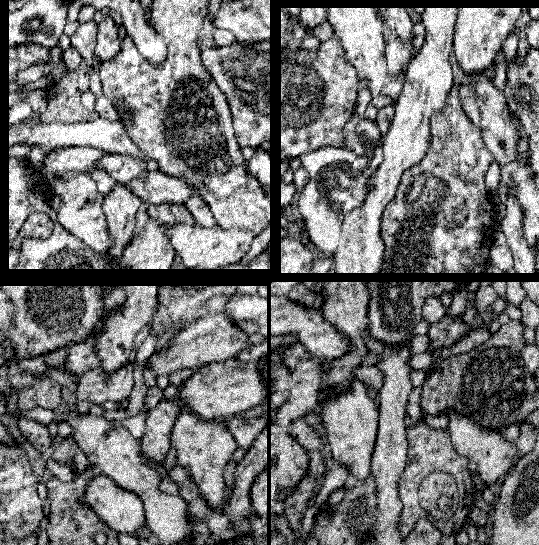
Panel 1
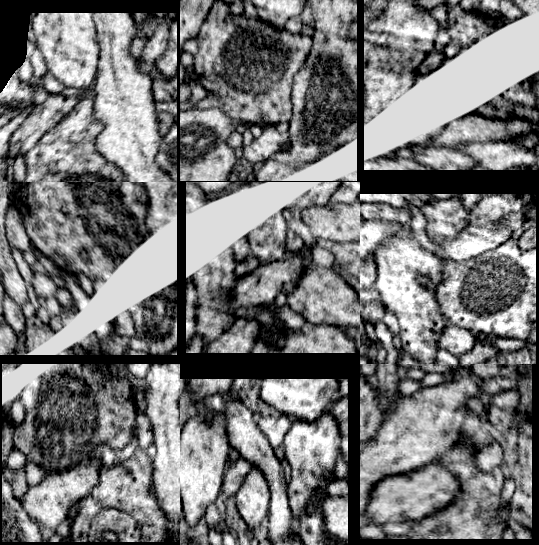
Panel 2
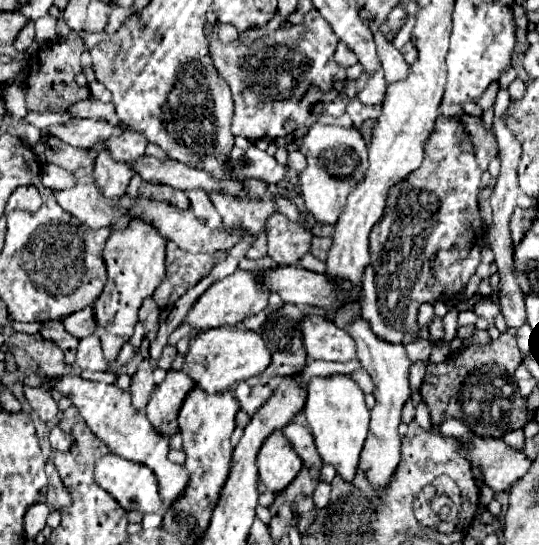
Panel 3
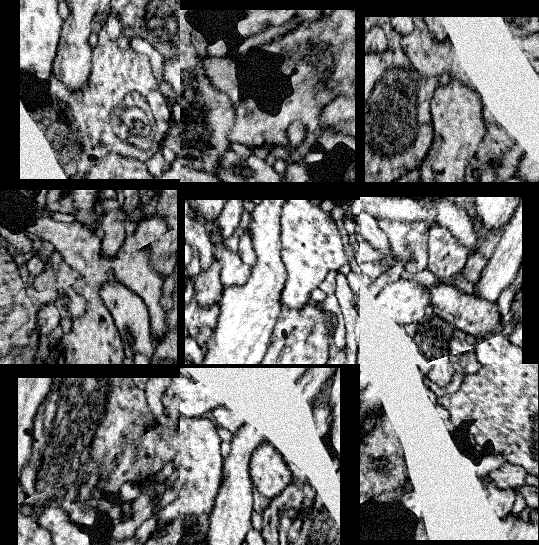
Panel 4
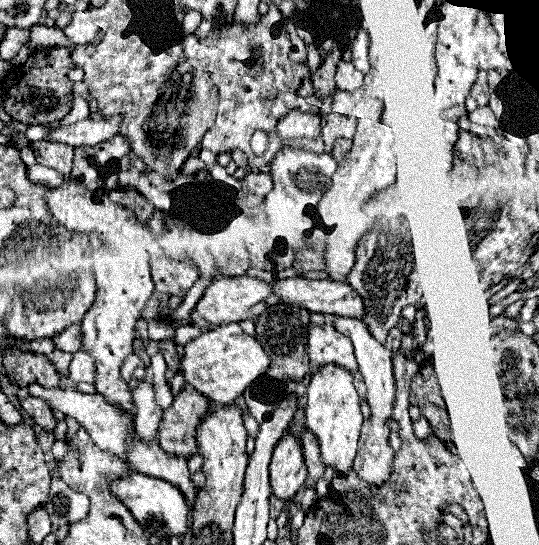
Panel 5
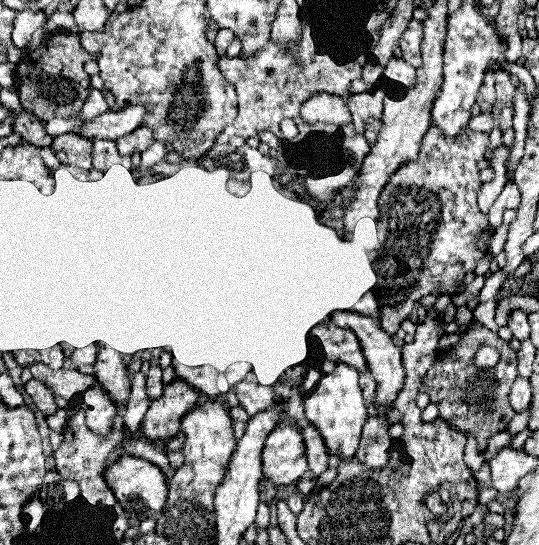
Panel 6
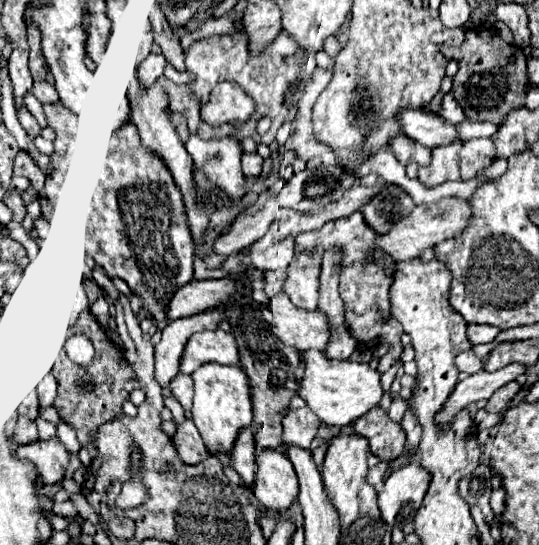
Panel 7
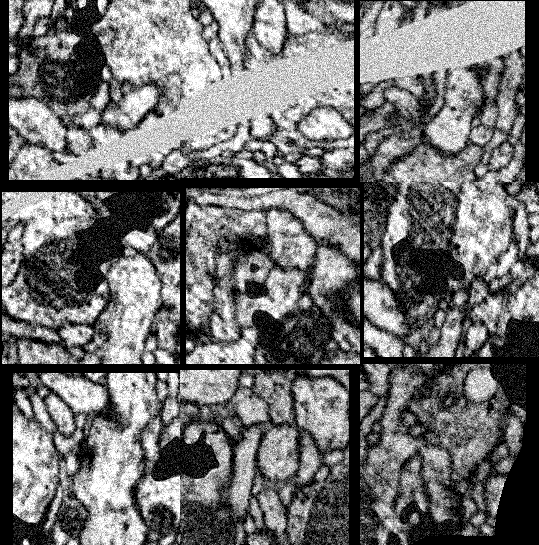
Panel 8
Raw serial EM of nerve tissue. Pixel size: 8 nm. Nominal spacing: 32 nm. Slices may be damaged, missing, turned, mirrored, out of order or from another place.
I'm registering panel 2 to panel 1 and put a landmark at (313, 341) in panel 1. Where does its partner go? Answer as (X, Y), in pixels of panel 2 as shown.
(243, 347)

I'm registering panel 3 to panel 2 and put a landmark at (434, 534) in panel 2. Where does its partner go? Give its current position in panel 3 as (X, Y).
(111, 519)

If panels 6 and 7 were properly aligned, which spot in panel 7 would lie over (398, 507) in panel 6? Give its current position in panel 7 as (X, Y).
(167, 504)

